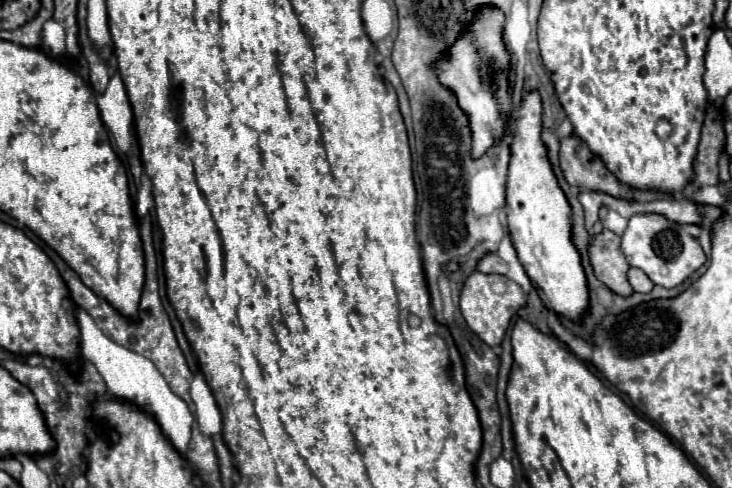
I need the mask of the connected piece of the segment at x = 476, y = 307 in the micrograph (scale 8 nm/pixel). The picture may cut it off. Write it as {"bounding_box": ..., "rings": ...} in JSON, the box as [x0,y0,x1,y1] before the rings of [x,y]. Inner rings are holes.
{"bounding_box":[459,271,525,347],"rings":[[[473,271],[473,275],[469,275],[469,279],[465,281],[465,285],[461,289],[461,301],[459,301],[459,307],[461,307],[461,313],[467,321],[467,325],[489,347],[495,347],[503,341],[503,335],[509,327],[513,313],[523,305],[525,305],[525,295],[515,281],[511,281],[507,275],[503,275],[503,277],[501,275],[485,275],[479,271]],[[497,279],[503,279],[503,293],[493,291],[493,283]]]}

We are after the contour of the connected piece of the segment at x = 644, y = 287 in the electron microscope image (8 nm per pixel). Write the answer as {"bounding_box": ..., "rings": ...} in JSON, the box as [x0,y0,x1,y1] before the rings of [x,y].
{"bounding_box":[629,267,653,293],"rings":[[[635,267],[629,269],[629,283],[637,293],[649,293],[653,289],[651,279],[641,269],[635,269]]]}

